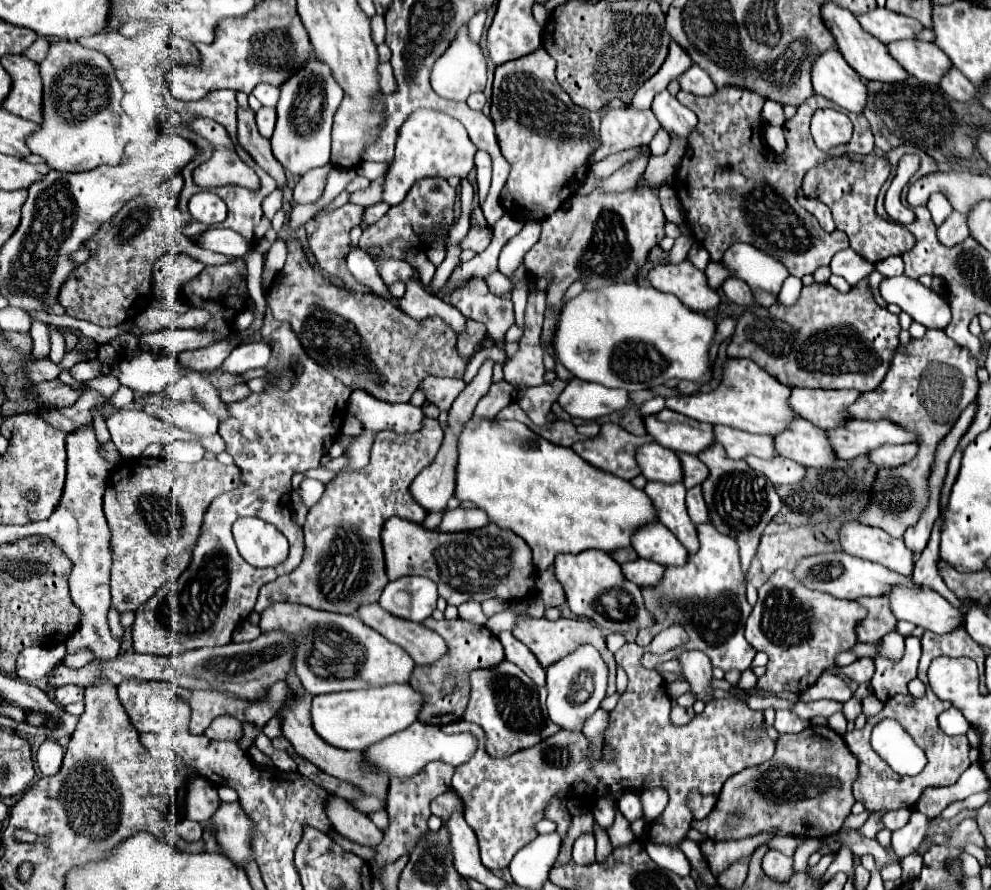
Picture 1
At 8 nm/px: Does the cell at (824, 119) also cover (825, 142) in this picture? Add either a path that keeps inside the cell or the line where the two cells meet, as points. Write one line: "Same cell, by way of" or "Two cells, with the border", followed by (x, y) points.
Same cell, by way of (828, 131)

